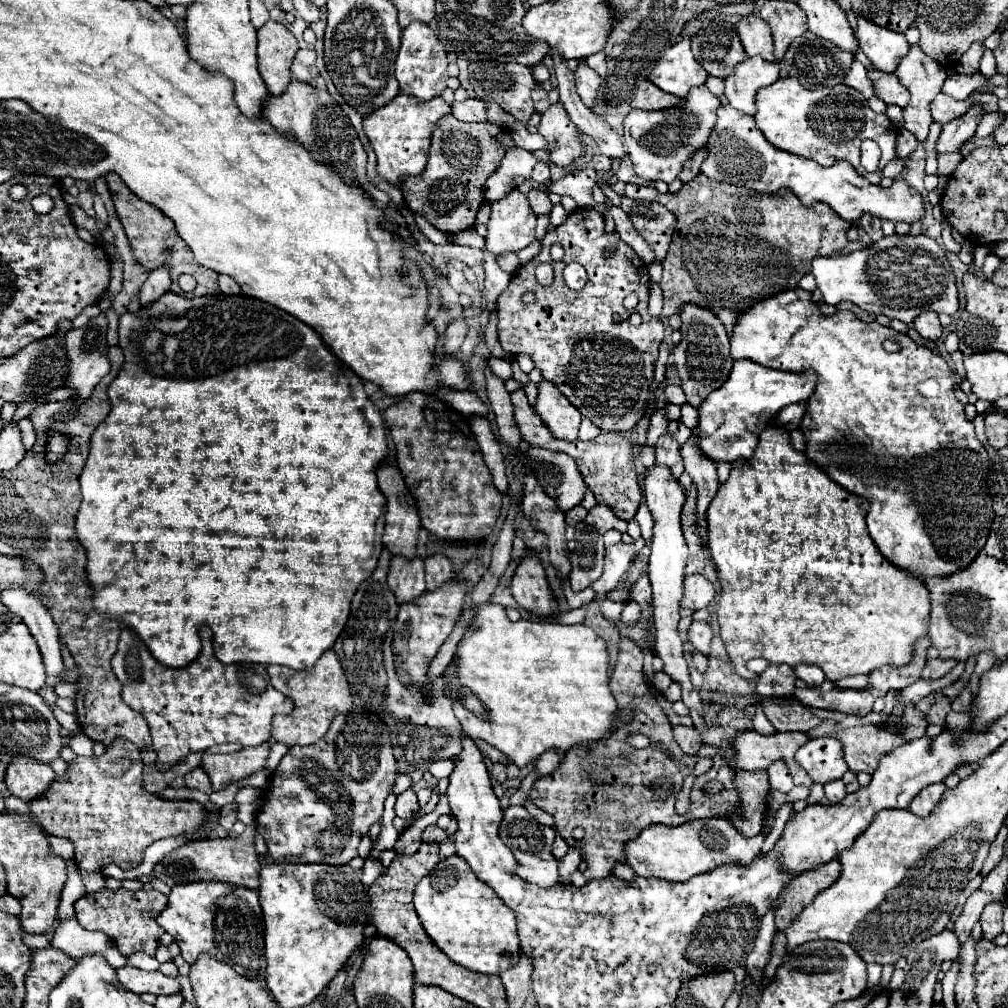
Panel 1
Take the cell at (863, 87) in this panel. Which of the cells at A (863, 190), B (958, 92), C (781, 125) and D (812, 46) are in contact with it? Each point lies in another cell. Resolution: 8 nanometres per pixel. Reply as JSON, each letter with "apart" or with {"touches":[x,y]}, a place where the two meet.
{"A":"apart","B":"apart","C":{"touches":[856,89]},"D":{"touches":[848,70]}}

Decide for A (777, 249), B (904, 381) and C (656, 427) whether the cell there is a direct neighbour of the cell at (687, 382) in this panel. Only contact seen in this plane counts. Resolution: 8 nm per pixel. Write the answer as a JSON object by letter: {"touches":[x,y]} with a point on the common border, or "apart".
{"A":{"touches":[720,321]},"B":{"touches":[729,350]},"C":"apart"}

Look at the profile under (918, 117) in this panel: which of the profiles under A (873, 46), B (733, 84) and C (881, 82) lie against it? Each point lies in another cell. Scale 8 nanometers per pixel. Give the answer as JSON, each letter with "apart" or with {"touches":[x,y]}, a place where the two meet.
{"A":{"touches":[901,58]},"B":"apart","C":{"touches":[904,86]}}

